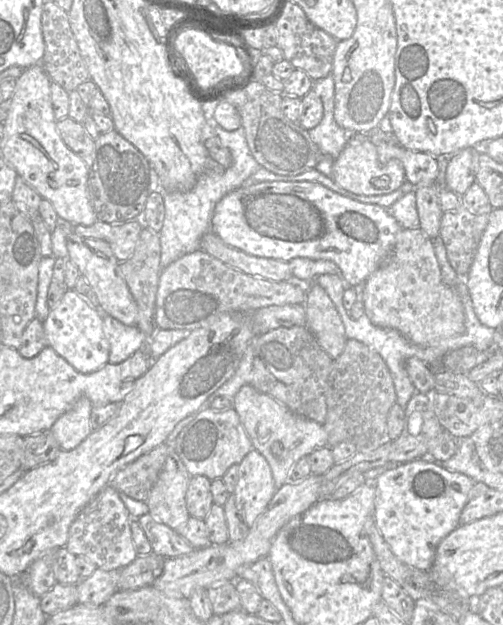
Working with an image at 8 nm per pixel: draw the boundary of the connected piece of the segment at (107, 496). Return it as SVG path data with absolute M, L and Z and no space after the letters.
M110 485L97 494L72 522L66 550L93 563L97 569L120 569L133 562L139 555L132 540L131 524L134 518L129 513L120 493Z

